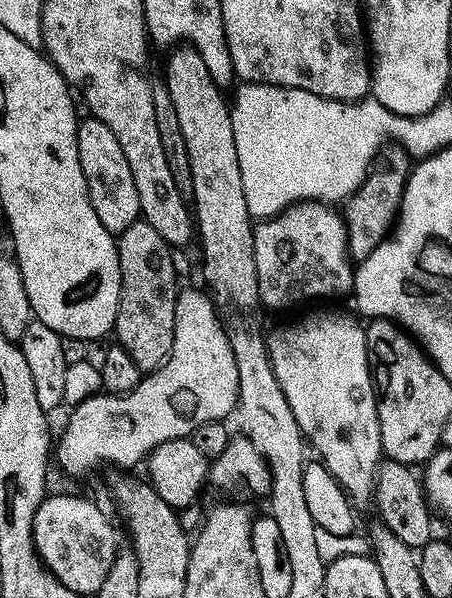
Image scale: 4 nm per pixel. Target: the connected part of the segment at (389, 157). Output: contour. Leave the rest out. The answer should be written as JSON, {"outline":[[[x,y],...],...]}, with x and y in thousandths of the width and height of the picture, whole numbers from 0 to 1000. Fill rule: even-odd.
{"outline":[[[852,246],[834,258],[808,304],[761,338],[759,361],[768,380],[772,428],[794,440],[838,413],[838,406],[861,395],[887,353],[887,334],[896,304],[905,301],[909,264],[885,246]]]}

